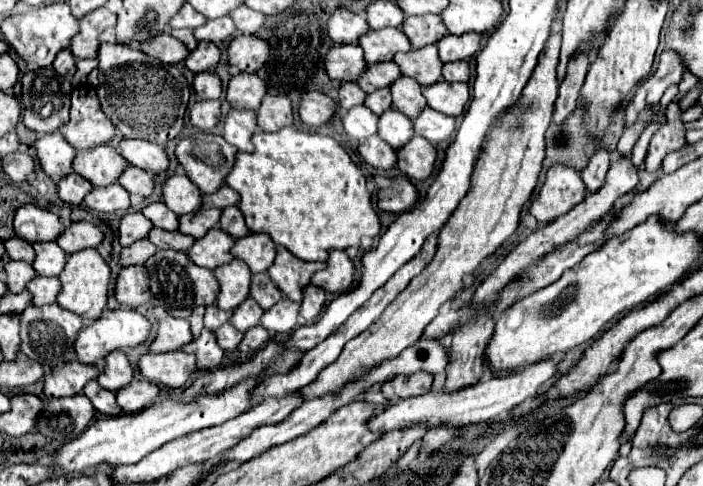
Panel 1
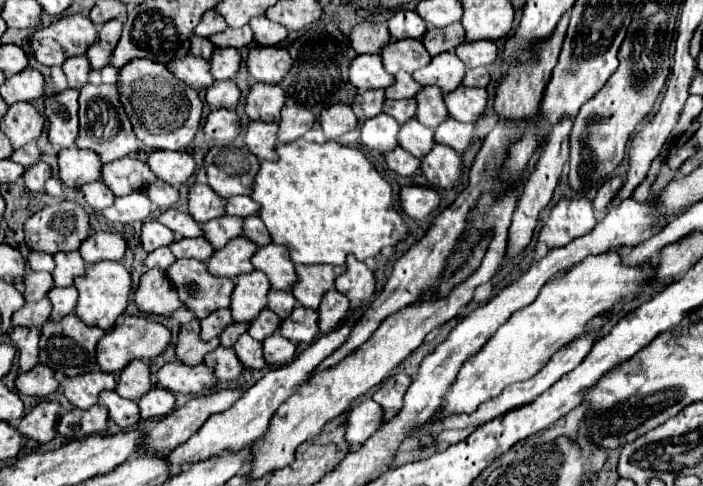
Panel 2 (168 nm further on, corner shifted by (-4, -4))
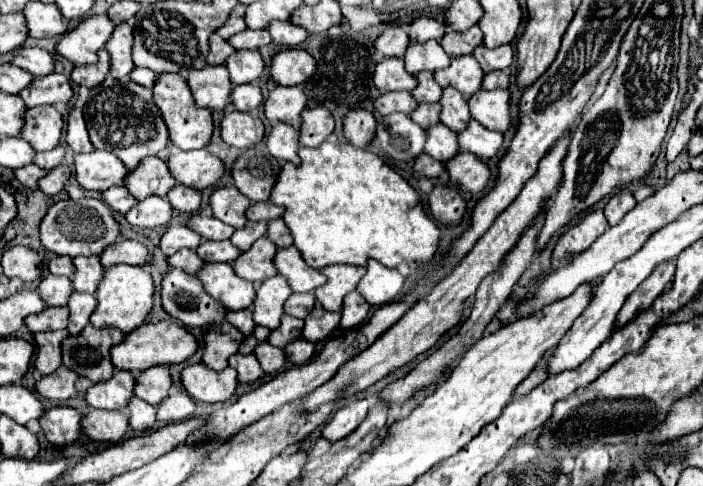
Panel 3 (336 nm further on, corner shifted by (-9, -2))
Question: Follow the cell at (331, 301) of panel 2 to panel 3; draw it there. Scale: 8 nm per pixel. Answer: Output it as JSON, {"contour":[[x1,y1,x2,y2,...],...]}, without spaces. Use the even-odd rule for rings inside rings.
{"contour":[[351,293,351,297,347,297,347,301,343,301,343,321,341,321,341,329,349,331,355,327,361,327,367,317,371,313,371,305,361,297,361,293]]}

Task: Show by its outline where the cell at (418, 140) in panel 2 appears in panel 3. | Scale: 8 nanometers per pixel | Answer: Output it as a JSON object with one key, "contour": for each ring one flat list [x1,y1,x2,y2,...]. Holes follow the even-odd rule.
{"contour":[[437,123,433,127,427,129,427,145,425,145,425,153,439,159,439,161,449,161,455,157,455,153,459,153,459,143,457,143,457,135,443,123]]}

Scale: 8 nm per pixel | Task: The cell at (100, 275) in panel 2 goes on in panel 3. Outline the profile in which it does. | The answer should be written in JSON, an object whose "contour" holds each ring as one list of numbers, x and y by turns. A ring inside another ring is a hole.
{"contour":[[115,265,115,269,107,269,107,277,103,277,103,285,99,285,99,293,97,293,99,305,91,315,91,325,117,327,123,333,131,333,133,329,141,327,147,315,151,313,153,295,155,295,155,285,149,271,145,271,145,267]]}

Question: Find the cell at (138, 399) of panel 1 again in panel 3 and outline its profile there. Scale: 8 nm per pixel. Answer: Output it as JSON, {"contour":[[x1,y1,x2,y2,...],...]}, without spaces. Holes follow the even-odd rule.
{"contour":[[183,391,173,393,171,397,167,397,167,401,163,401,163,405,157,407,157,419,165,423,191,419,193,413,195,413,195,401]]}

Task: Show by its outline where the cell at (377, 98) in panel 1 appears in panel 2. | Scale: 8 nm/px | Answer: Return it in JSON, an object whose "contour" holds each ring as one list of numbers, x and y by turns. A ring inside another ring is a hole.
{"contour":[[386,99,386,101,384,101,384,113,392,115,392,117,402,125,404,119,414,117,414,113,416,113,416,103,414,103,414,99,400,99,400,101]]}

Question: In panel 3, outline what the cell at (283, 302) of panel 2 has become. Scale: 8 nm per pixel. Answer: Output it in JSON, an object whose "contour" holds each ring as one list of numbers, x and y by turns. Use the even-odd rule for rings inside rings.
{"contour":[[293,293,285,303,285,313,303,319,313,311,315,303,317,303,315,293]]}

